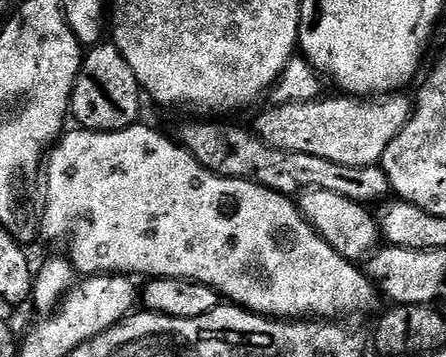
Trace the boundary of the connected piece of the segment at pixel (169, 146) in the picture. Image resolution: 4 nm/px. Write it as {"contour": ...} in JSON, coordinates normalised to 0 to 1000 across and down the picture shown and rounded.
{"contour":[[[303,350],[276,367],[157,361],[108,426],[108,443],[99,457],[99,566],[90,580],[90,658],[112,681],[157,669],[152,723],[177,773],[327,770],[325,776],[336,782],[426,782],[433,793],[466,798],[478,815],[489,818],[500,840],[513,843],[527,860],[545,860],[547,868],[565,871],[572,882],[592,882],[599,894],[635,899],[668,899],[679,888],[693,888],[704,899],[767,899],[778,891],[774,882],[812,882],[818,871],[836,866],[839,846],[852,838],[852,826],[818,756],[787,728],[762,720],[762,709],[753,709],[744,686],[724,675],[668,588],[666,566],[652,549],[587,524],[561,499],[529,501],[480,490],[453,468],[430,429],[390,389],[386,395],[359,370],[318,353]]]}

